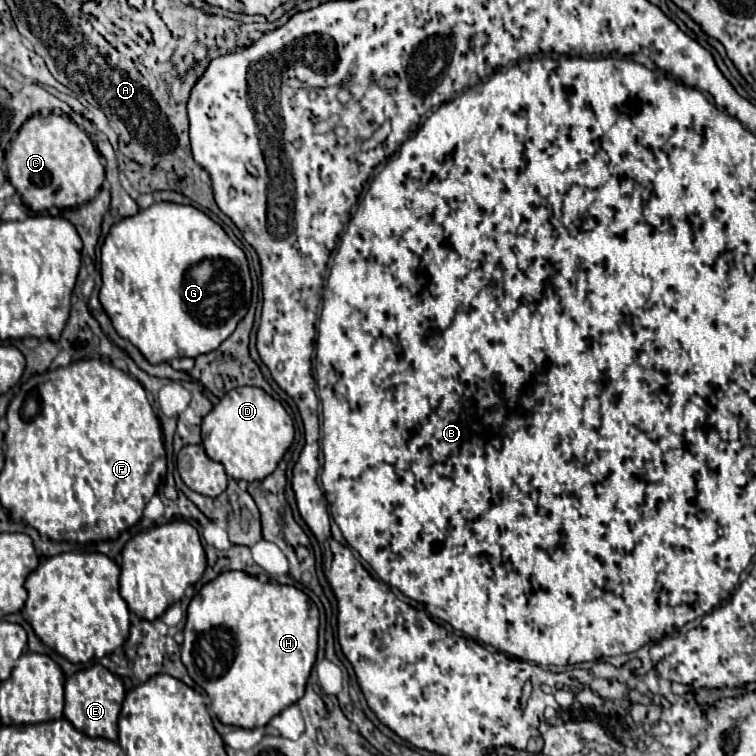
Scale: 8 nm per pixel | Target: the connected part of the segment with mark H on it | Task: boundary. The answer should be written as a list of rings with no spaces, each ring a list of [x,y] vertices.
[[[229,570],[229,572],[221,572],[215,580],[207,582],[199,594],[191,600],[189,608],[187,608],[187,620],[185,620],[185,640],[181,644],[181,660],[187,666],[189,676],[207,692],[209,702],[213,712],[217,714],[217,718],[223,724],[231,724],[231,726],[241,726],[241,728],[263,728],[273,716],[277,716],[281,710],[285,710],[287,706],[295,704],[303,692],[305,692],[305,684],[309,680],[311,668],[315,664],[317,658],[317,630],[319,630],[319,610],[313,604],[313,600],[299,588],[295,586],[287,586],[287,584],[277,584],[277,582],[261,582],[257,576],[245,574],[241,570]]]

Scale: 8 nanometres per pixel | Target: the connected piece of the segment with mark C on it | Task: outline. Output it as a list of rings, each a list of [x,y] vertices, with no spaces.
[[[35,114],[21,126],[7,152],[7,176],[21,194],[23,204],[33,212],[41,212],[51,206],[71,208],[89,202],[105,180],[105,168],[91,136],[73,120],[55,114]]]

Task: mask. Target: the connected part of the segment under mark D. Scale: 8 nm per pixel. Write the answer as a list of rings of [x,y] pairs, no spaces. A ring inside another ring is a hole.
[[[239,386],[229,390],[203,418],[201,436],[205,452],[215,462],[223,464],[229,478],[253,482],[263,480],[277,468],[279,460],[293,442],[295,430],[293,420],[281,402],[261,388]]]

